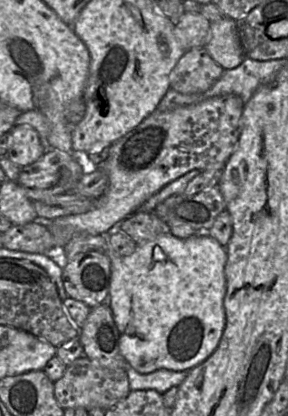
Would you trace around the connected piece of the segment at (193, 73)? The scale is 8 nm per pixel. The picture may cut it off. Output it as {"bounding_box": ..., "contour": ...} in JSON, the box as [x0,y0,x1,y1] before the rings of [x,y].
{"bounding_box":[170,47,224,93],"contour":[[[205,47],[187,50],[170,73],[170,88],[182,93],[201,93],[210,89],[224,71]]]}

